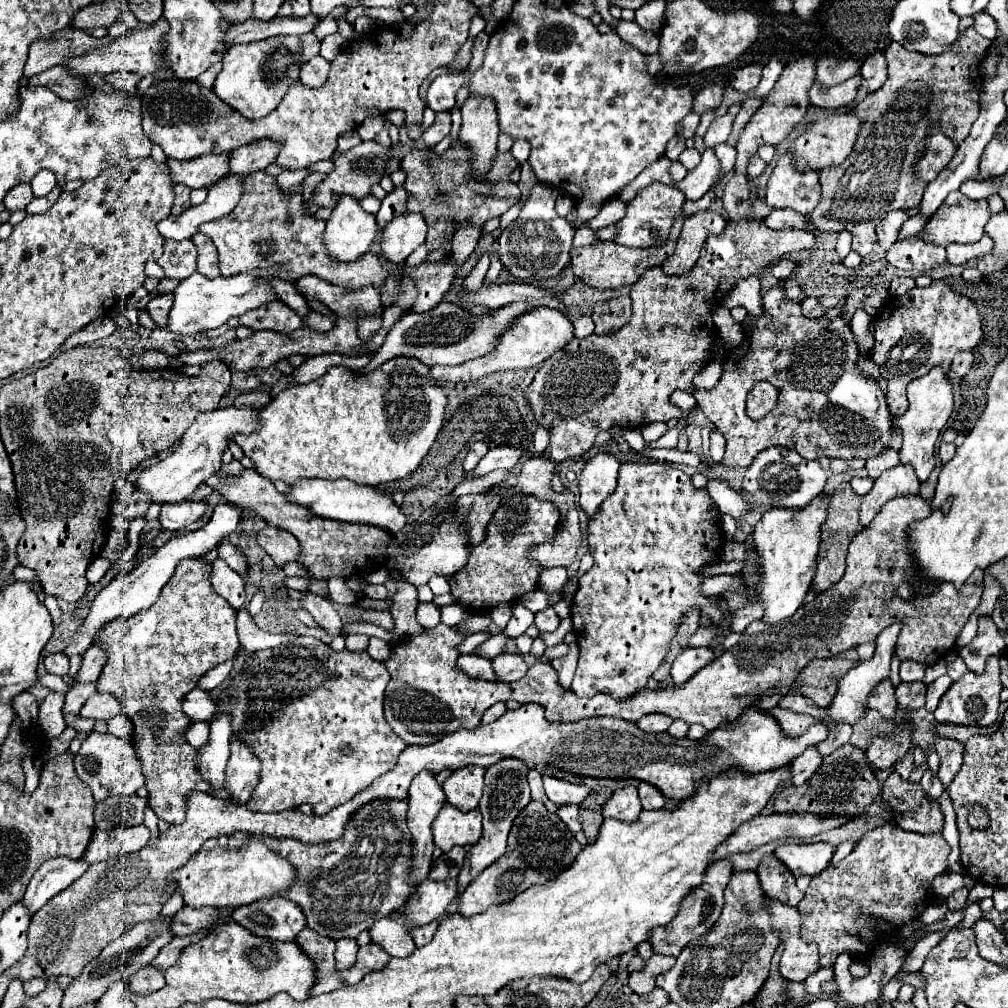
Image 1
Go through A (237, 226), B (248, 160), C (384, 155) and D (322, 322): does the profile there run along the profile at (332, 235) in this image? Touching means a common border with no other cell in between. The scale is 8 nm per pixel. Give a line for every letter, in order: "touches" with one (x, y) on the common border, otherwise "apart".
A: touches (333, 255)
B: apart
C: touches (345, 195)
D: apart

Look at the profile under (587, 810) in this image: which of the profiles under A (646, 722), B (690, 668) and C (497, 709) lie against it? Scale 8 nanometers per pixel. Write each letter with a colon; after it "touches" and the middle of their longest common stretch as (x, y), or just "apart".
A: apart
B: apart
C: apart

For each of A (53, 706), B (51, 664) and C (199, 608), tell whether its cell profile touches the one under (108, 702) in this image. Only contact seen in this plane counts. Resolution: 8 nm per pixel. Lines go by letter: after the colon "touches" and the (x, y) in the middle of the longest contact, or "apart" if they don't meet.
A: apart
B: apart
C: touches (107, 693)

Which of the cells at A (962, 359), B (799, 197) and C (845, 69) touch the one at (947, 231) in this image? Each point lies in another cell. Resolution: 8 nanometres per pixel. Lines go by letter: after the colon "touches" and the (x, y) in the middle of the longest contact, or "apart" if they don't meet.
A: apart
B: apart
C: apart

